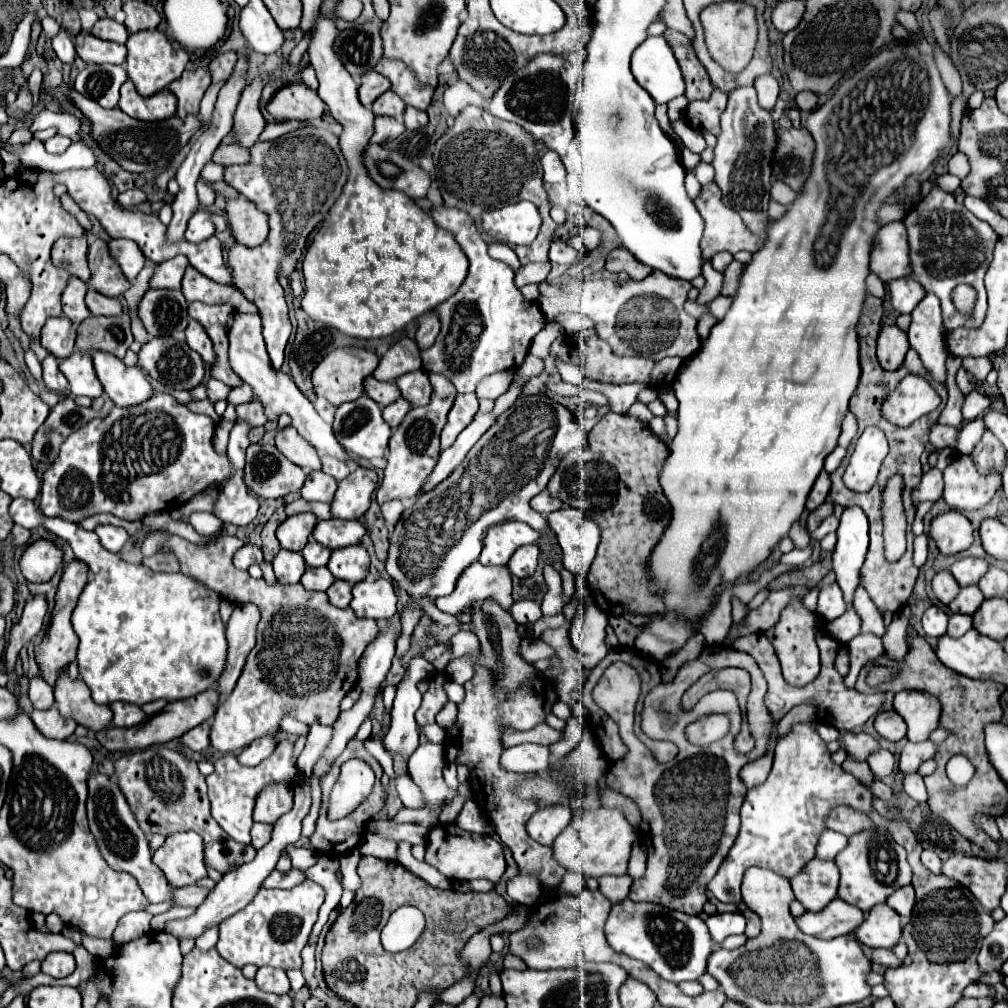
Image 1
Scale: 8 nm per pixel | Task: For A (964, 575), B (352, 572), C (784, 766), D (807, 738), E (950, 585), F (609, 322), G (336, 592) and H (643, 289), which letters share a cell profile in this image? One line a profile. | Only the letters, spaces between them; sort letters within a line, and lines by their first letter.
A
B
C D
E
F H
G

